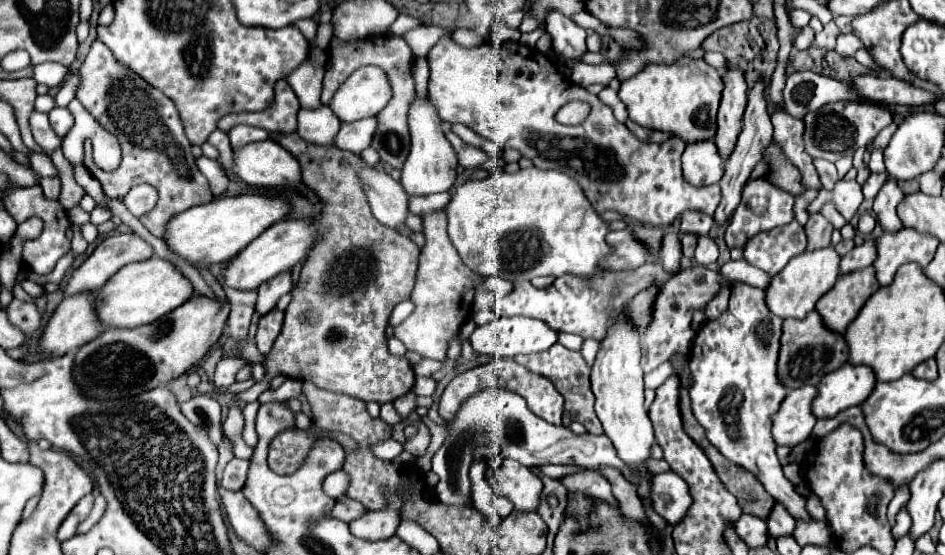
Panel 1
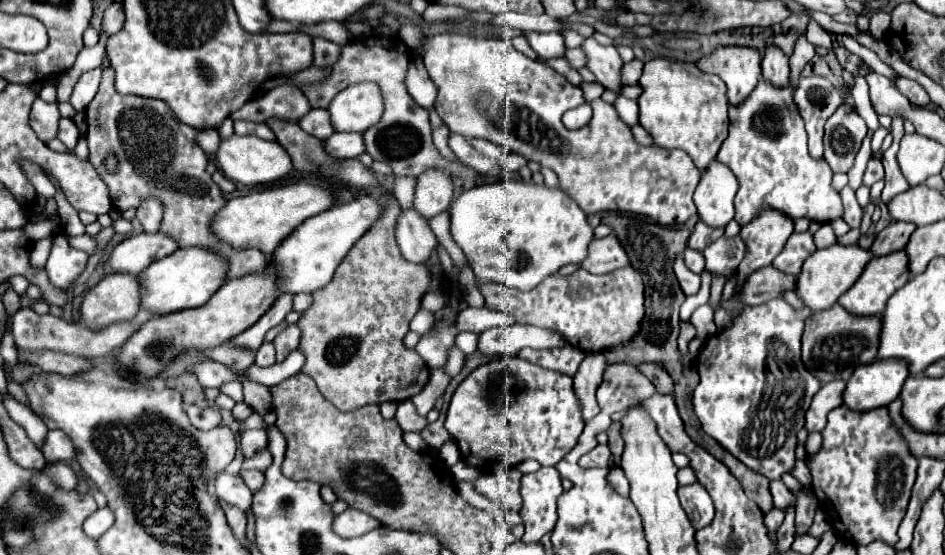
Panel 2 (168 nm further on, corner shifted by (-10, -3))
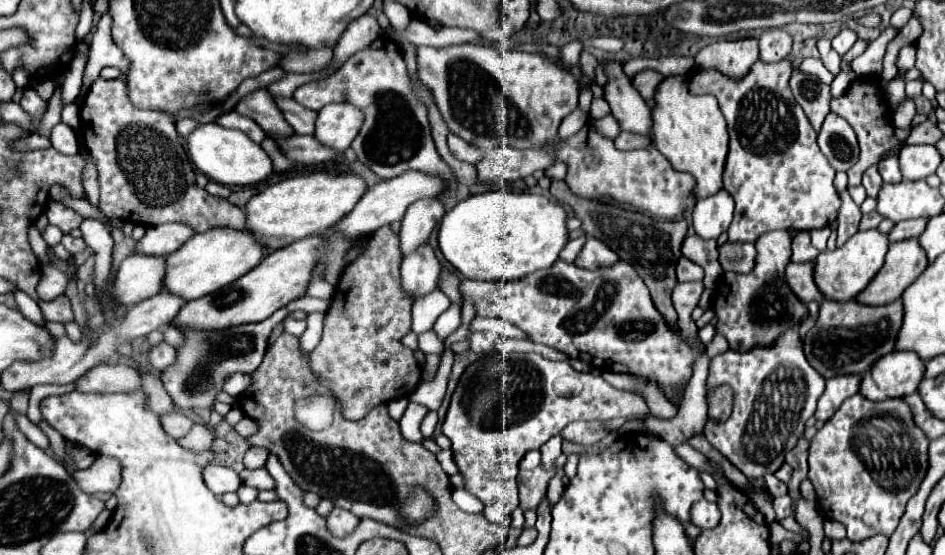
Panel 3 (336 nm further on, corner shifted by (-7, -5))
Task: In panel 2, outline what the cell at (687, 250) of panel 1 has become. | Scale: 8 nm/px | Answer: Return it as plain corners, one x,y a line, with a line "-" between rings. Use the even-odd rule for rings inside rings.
686,248
686,252
684,252
684,262
686,262
686,266
688,266
692,272
696,272
696,274
700,274
700,272
704,270
704,256
702,256
702,252
696,252
696,250
692,250
692,248

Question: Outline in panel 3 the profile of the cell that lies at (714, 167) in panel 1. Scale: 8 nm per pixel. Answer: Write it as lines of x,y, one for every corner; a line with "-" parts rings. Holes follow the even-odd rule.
727,190
699,200
693,208
695,234
705,240
717,240
723,232
727,232
733,220
733,208
735,202

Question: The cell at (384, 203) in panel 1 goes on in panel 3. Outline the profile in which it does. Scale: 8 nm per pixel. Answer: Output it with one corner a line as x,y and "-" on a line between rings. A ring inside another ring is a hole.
425,244
421,246
421,250
413,252
409,258
403,258
401,288
413,300
417,300
439,288
439,274
441,274
441,264
435,258
433,248

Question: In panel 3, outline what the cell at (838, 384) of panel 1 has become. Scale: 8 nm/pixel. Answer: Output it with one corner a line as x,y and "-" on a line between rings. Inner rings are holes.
895,350
879,358
879,362
863,374
859,392
875,402
887,398
905,398
917,392
923,376
925,362
921,362
917,354

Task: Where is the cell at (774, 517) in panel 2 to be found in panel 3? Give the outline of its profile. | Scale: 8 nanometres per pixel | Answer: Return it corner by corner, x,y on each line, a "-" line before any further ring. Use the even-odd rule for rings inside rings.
785,494
781,498
775,498
773,500
773,508
777,512
777,520
781,520
785,516
791,516
793,510
791,510
791,498
789,498
789,494

